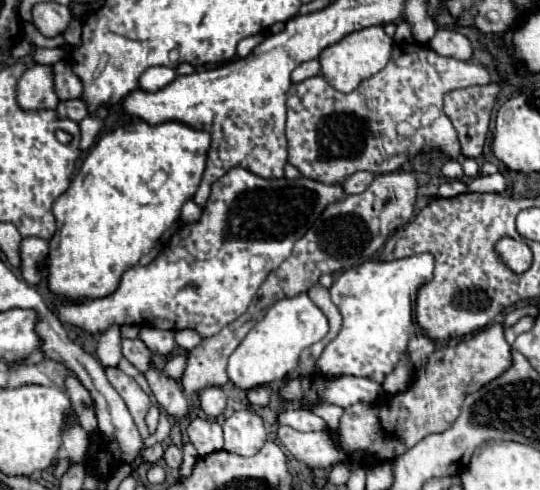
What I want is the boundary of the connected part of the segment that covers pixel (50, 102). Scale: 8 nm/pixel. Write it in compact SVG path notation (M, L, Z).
M32 66L16 84L16 102L22 110L54 110L60 102L54 92L52 68L50 66Z

